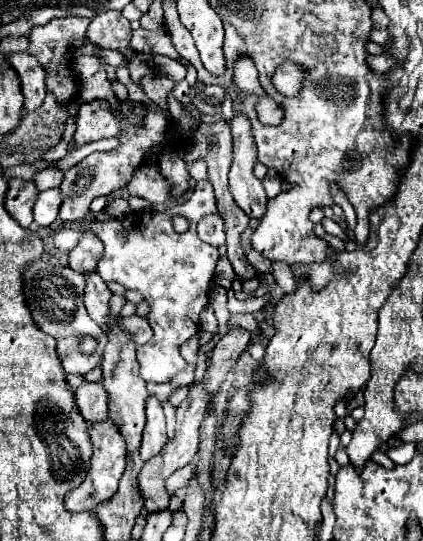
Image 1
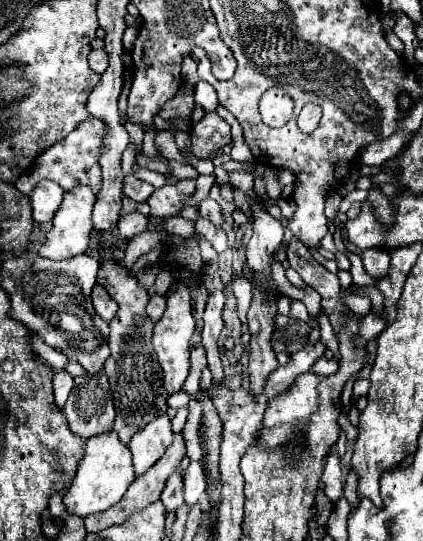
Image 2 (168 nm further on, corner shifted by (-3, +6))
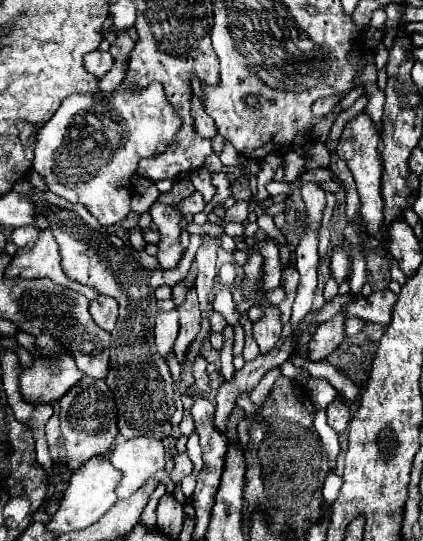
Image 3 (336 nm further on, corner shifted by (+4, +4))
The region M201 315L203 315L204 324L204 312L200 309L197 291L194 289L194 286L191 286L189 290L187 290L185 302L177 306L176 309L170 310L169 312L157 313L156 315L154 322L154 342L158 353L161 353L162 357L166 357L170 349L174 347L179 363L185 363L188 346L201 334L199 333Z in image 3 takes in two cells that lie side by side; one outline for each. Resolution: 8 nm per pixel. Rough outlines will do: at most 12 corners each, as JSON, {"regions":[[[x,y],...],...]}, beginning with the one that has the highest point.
{"regions":[[[187,290],[177,306],[180,328],[174,349],[179,363],[199,333],[201,315],[197,291]],[[177,309],[157,313],[154,342],[166,357],[179,328]]]}

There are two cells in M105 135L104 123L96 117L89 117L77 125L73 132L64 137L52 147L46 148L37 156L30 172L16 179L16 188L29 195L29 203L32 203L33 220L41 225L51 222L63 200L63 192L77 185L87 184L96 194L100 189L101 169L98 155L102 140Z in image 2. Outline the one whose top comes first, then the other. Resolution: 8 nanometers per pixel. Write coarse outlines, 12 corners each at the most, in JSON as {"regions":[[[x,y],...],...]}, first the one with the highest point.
{"regions":[[[89,117],[37,156],[16,179],[30,195],[40,181],[64,191],[101,183],[104,123]],[[40,181],[29,195],[33,220],[51,222],[63,200],[56,182]]]}

